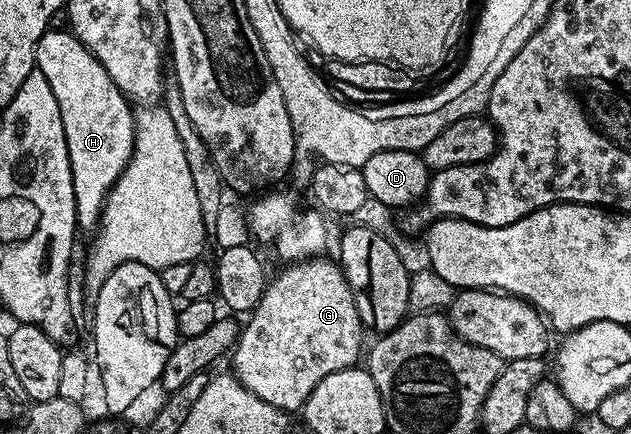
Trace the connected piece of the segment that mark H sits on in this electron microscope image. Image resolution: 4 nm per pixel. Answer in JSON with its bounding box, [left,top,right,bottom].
[35,30,135,234]

